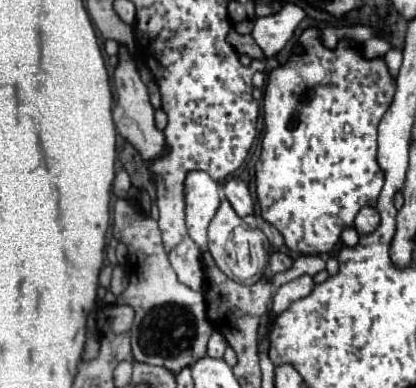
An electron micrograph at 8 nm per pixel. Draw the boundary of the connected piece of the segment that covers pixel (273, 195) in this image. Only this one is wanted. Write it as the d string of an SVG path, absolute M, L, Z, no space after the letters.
M307 27L299 39L297 39L297 47L301 47L299 53L291 53L287 63L279 65L277 69L273 69L269 73L267 79L267 87L265 87L265 99L263 99L263 111L265 111L265 135L263 135L263 149L257 161L257 199L259 199L259 207L261 207L261 217L277 227L277 231L285 237L285 245L289 247L289 251L301 253L301 255L319 255L319 253L329 253L333 251L333 247L341 241L341 233L347 227L353 227L355 215L359 209L363 207L375 207L377 205L377 197L383 189L383 181L385 175L375 159L377 155L377 125L381 121L381 117L385 115L385 111L389 109L393 95L395 95L395 77L389 73L383 57L373 57L367 59L361 53L359 45L351 45L349 39L341 39L337 43L335 49L327 49L321 43L321 29L319 27Z

